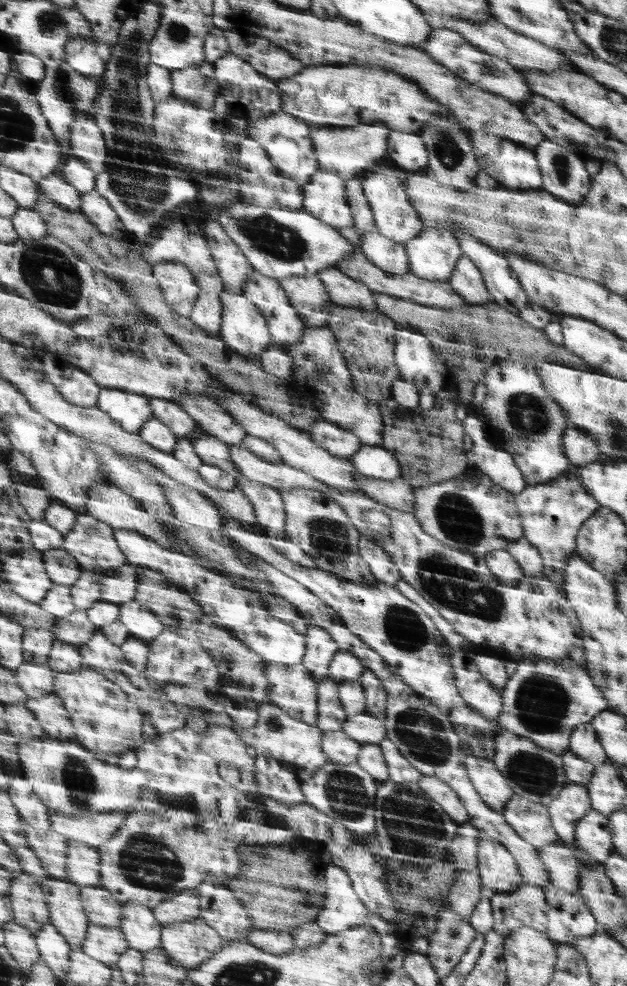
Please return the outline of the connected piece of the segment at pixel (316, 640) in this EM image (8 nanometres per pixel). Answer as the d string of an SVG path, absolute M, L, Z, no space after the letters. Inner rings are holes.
M309 624L305 638L307 650L302 664L309 668L317 681L328 679L329 664L336 651L339 650L338 645L330 633L315 624Z

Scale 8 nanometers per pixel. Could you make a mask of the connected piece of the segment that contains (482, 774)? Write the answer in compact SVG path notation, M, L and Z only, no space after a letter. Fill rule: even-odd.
M469 755L466 766L472 783L475 784L476 791L482 796L484 803L492 810L502 813L514 794L514 789L507 783L506 776L494 762L478 756Z

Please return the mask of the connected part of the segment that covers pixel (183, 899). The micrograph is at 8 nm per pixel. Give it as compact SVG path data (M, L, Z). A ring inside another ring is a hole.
M184 890L184 894L178 894L176 898L170 898L168 902L160 904L155 909L156 916L163 924L176 924L201 918L202 904L200 904L200 892L198 890Z

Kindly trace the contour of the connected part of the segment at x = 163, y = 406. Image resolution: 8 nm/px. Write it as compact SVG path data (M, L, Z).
M151 397L151 403L155 417L171 426L180 438L199 436L199 422L182 405L156 397Z

